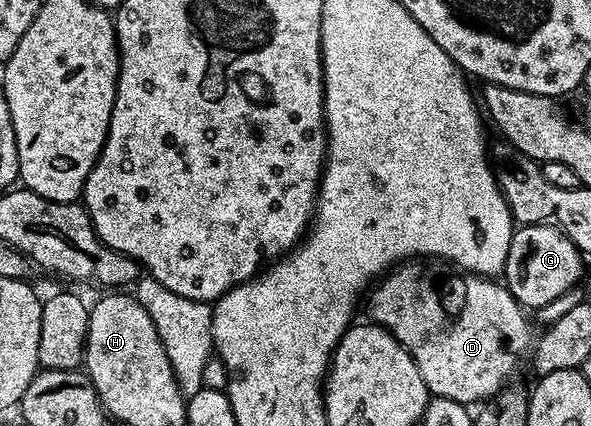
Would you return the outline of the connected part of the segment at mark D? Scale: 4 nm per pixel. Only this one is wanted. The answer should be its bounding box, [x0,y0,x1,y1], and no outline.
[368,259,535,407]

